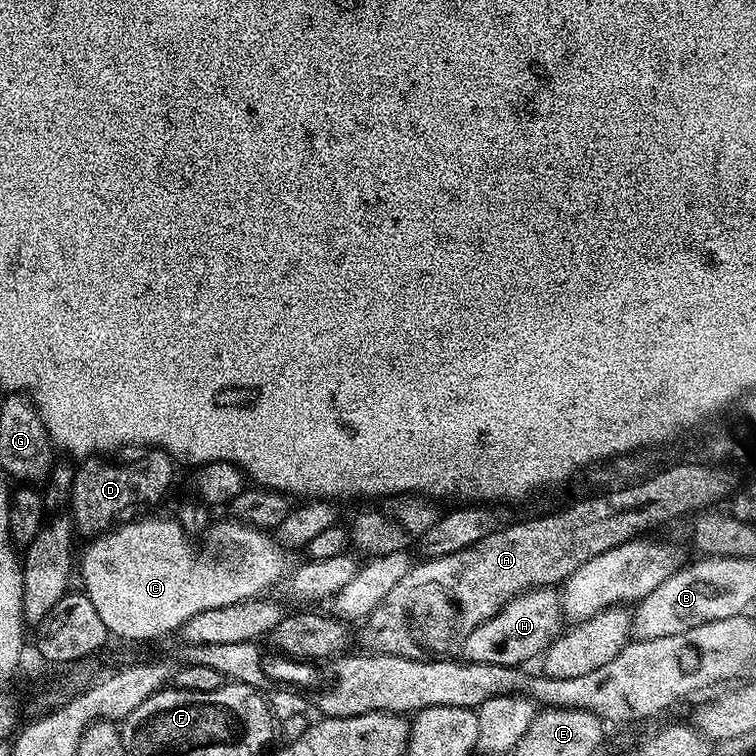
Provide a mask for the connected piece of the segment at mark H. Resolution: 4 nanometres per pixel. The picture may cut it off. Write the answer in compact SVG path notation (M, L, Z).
M555 587L533 588L516 596L494 618L479 624L466 637L462 656L469 664L489 664L515 668L524 666L531 656L539 657L561 631L560 592Z

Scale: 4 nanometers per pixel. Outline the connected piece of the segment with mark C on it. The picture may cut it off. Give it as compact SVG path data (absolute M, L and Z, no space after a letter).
M153 514L145 515L143 518L137 518L127 521L115 528L111 532L103 533L91 541L92 544L84 552L84 557L79 557L78 560L78 576L84 579L82 591L84 595L90 598L90 602L94 602L94 610L98 610L102 622L106 625L106 630L113 637L121 636L124 640L156 640L159 636L168 636L179 633L181 626L194 618L194 614L198 614L202 610L214 610L218 606L234 606L234 602L242 602L243 600L254 600L265 595L267 588L272 588L276 583L283 581L289 575L290 567L288 568L289 553L278 543L275 535L269 534L263 528L254 528L250 524L244 523L239 518L227 518L228 520L220 520L209 523L206 531L203 533L200 548L195 544L193 537L184 531L179 520L164 516L152 516Z

